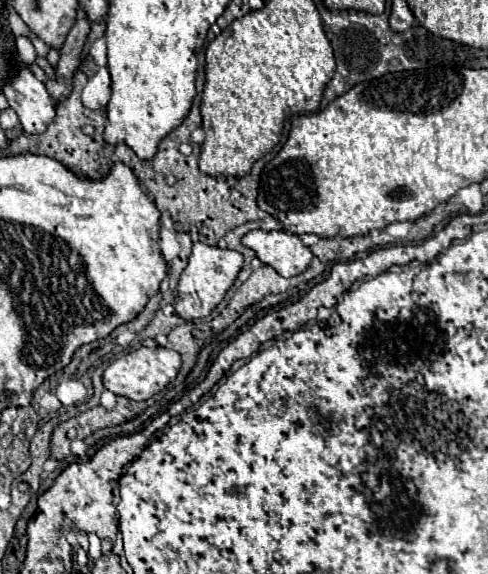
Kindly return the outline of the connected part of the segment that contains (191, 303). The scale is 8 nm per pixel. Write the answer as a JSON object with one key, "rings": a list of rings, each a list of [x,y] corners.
{"rings":[[[194,243],[190,261],[176,287],[176,303],[174,303],[176,313],[186,321],[208,317],[210,311],[224,299],[226,291],[232,287],[242,265],[244,265],[244,257],[238,251],[210,247],[206,243]]]}

